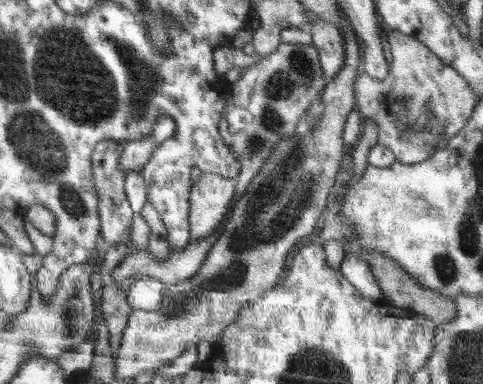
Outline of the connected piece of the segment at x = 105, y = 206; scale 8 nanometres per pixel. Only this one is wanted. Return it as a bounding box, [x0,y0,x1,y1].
[95,139,134,246]

